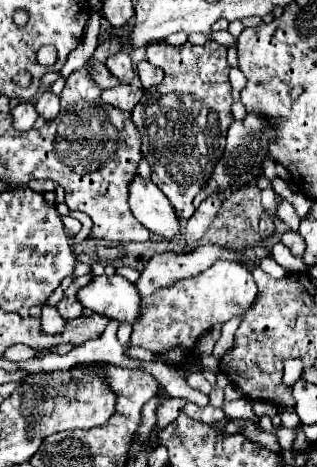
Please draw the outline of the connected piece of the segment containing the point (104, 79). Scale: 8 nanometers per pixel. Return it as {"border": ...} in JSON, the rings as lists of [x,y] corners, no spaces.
{"border":[[[94,62],[92,66],[88,66],[90,68],[90,74],[92,74],[92,80],[96,82],[96,86],[98,88],[114,88],[114,86],[118,86],[120,82],[112,76],[112,74],[108,74],[108,68],[104,66],[104,64],[100,64],[100,62]]]}

